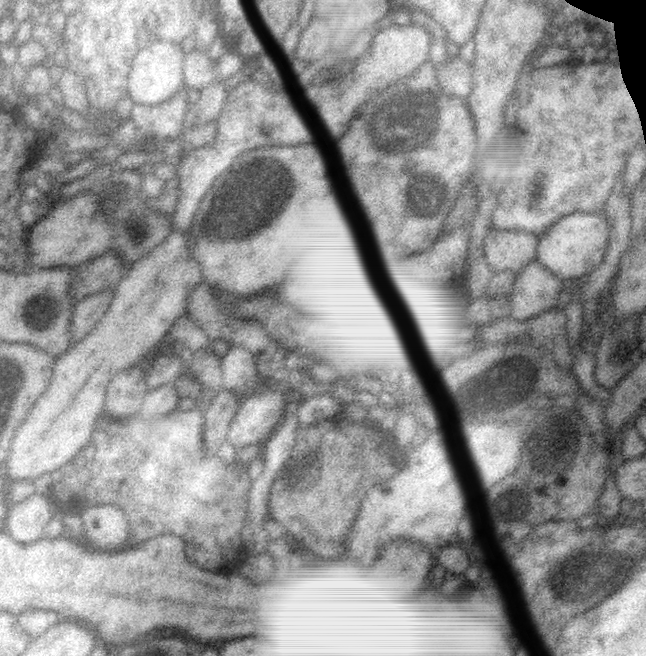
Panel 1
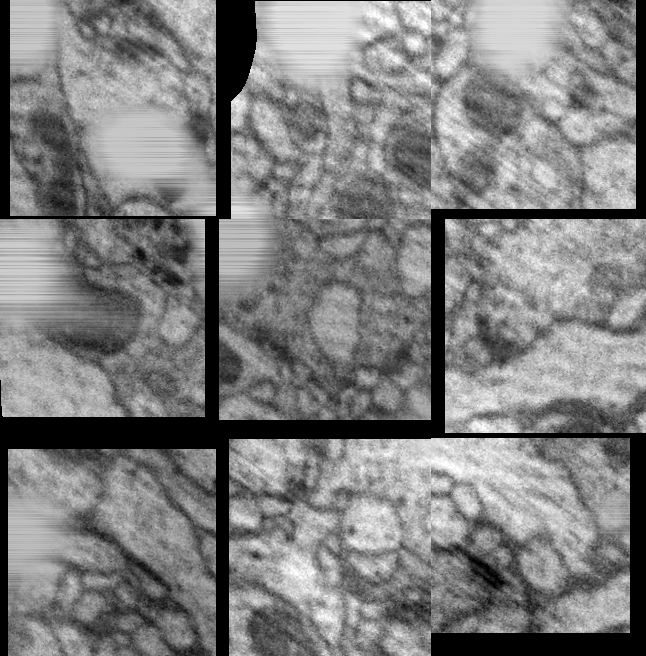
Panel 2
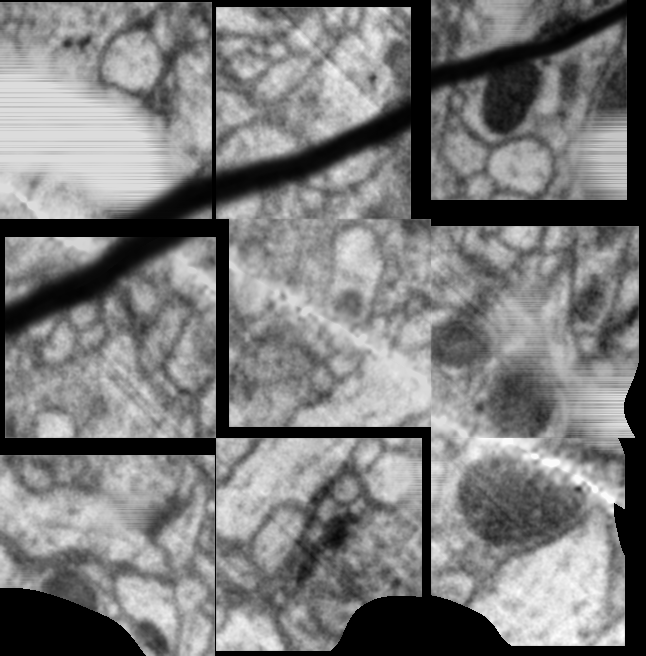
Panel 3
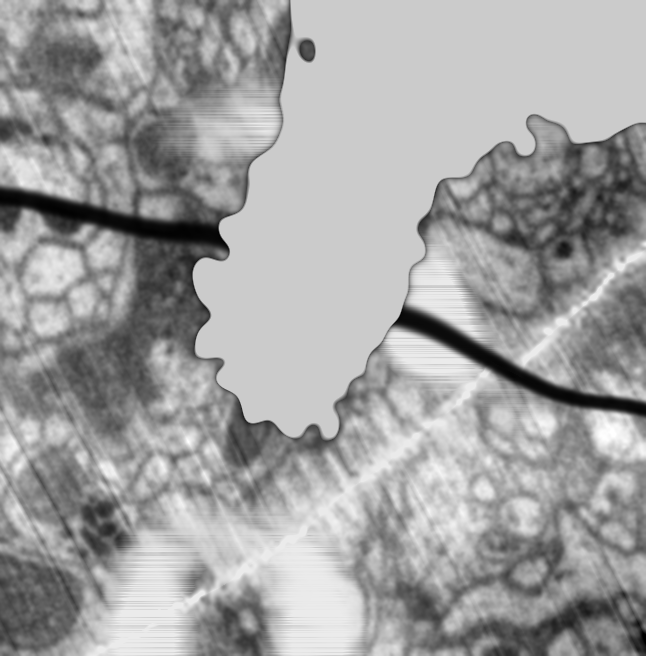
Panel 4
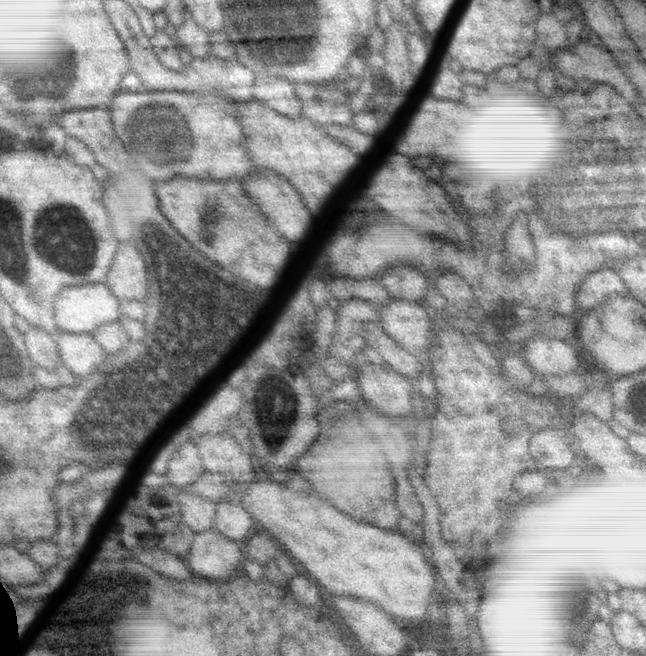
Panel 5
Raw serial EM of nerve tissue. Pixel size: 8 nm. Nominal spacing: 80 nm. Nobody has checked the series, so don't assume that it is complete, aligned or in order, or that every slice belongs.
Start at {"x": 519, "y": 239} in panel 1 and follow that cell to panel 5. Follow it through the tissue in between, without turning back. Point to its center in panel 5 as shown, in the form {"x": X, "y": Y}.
{"x": 129, "y": 281}

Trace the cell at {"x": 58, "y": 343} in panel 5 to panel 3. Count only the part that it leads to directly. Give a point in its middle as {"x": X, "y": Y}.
{"x": 523, "y": 235}

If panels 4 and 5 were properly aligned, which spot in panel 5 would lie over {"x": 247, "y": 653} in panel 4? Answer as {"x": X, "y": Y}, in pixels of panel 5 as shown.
{"x": 311, "y": 627}

